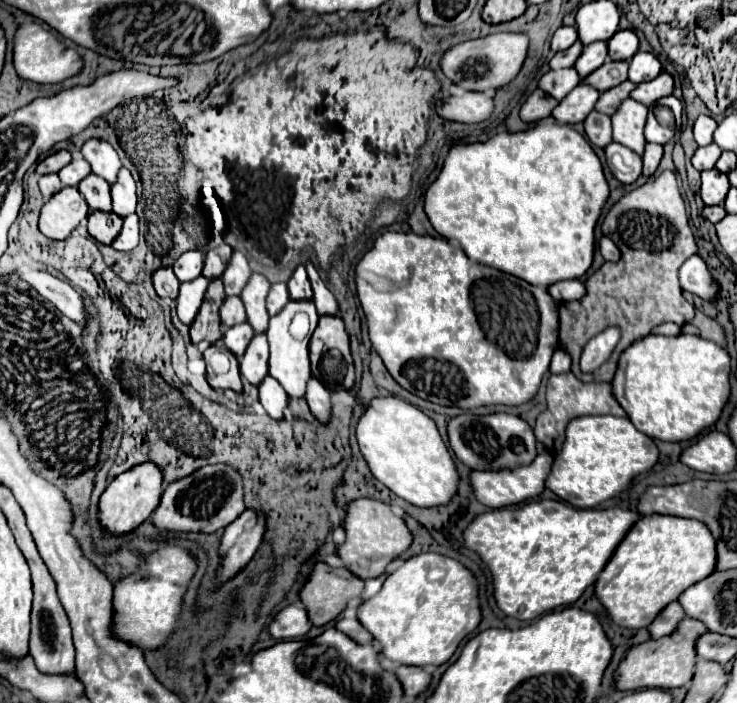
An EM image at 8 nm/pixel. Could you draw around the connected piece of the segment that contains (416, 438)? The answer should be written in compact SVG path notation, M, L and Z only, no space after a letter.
M377 396L369 402L357 422L357 444L373 478L413 506L441 506L457 492L455 462L435 422L401 398Z

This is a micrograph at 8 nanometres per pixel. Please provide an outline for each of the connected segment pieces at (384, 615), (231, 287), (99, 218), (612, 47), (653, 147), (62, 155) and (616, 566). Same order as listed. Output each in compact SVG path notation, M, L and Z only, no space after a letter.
M417 554L407 558L395 572L387 574L377 596L371 596L359 604L357 620L373 636L373 644L385 658L405 666L439 666L453 656L459 642L473 632L481 620L477 604L471 602L473 596L475 578L465 566L441 554Z
M233 250L231 258L227 262L227 268L221 274L225 294L227 296L233 296L233 294L237 296L241 292L241 286L245 286L245 282L249 280L249 274L251 274L251 268L249 268L245 256L239 250Z
M91 212L89 214L89 234L101 242L101 244L111 244L113 238L119 234L121 230L121 222L123 218L117 216L115 212Z
M617 30L607 40L611 60L629 60L637 52L637 46L639 46L639 38L633 30Z
M647 144L645 146L645 152L643 152L643 176L651 176L657 170L661 156L663 156L663 146L661 144Z
M57 150L51 156L47 156L45 160L41 160L37 164L37 174L49 174L49 172L59 172L63 166L67 166L71 162L71 154L67 150Z
M651 514L651 516L641 516L629 528L629 534L623 536L613 556L597 576L593 584L593 592L615 624L623 628L645 628L655 618L657 610L661 610L661 606L667 606L671 600L677 600L681 590L689 588L693 582L699 582L701 578L705 578L705 574L711 574L713 570L715 570L713 536L709 534L709 528L703 522Z

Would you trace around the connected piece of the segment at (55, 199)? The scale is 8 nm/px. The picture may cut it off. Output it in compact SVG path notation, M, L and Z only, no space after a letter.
M65 186L53 194L41 208L39 230L51 240L65 240L83 218L87 218L89 206L77 188Z

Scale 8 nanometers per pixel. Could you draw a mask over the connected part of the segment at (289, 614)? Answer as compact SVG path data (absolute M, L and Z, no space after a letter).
M289 604L277 612L277 616L267 626L267 632L277 640L293 640L303 636L311 628L305 608L299 604Z

